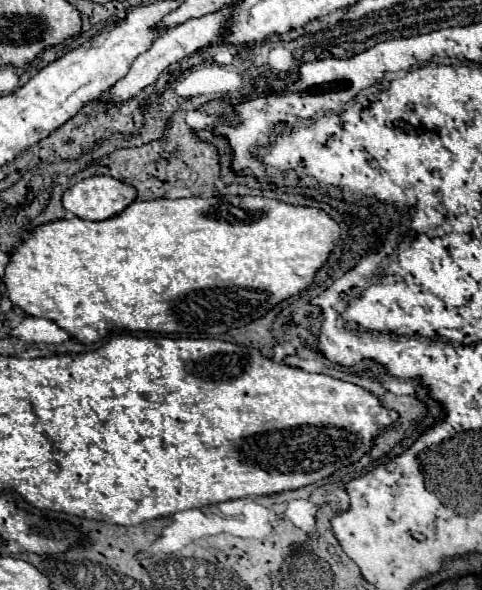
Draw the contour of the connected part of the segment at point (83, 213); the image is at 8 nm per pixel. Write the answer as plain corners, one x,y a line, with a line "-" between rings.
92,176
74,184
62,198
68,212
84,220
108,220
136,200
136,188
110,176

